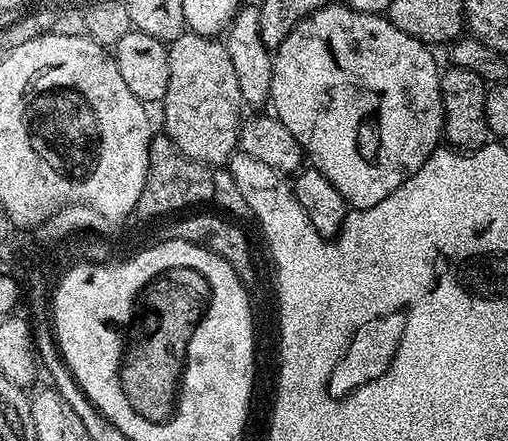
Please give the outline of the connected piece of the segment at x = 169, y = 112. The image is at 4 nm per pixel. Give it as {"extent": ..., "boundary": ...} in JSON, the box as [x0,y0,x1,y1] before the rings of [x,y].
{"extent":[161,33,244,165],"boundary":[[[194,33],[177,37],[167,47],[169,61],[169,89],[161,104],[163,110],[162,130],[171,138],[171,143],[182,155],[204,165],[223,165],[236,154],[239,142],[241,116],[239,107],[244,106],[237,74],[229,59],[229,53],[218,38]]]}

